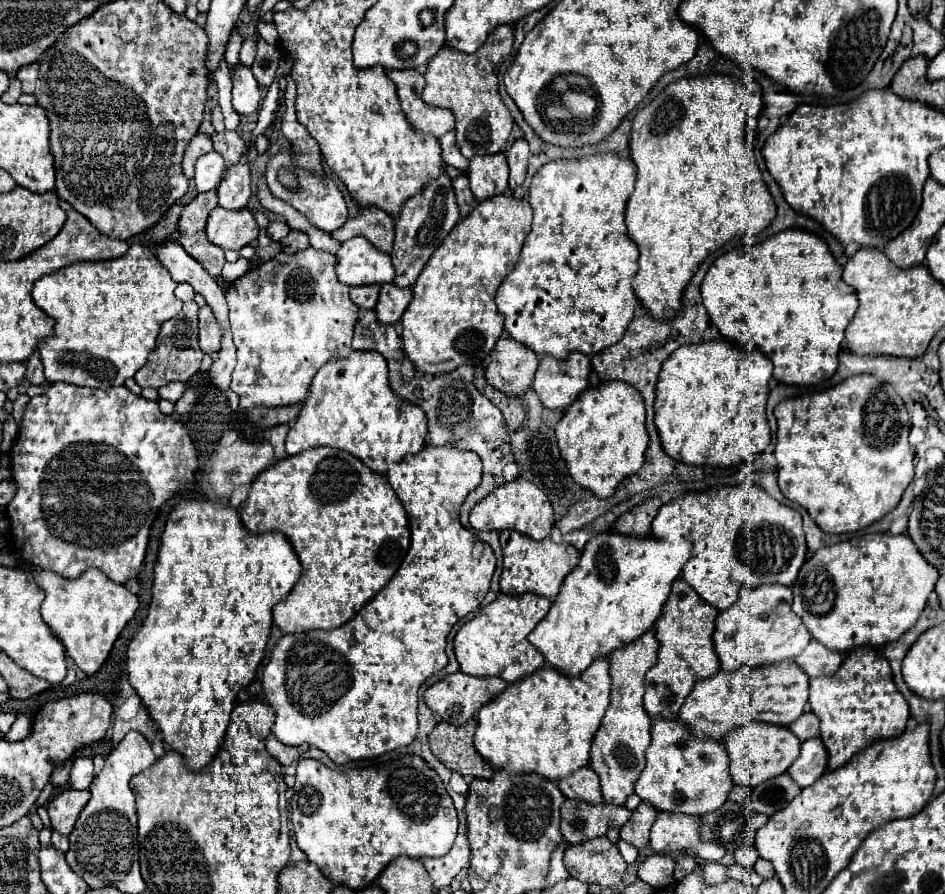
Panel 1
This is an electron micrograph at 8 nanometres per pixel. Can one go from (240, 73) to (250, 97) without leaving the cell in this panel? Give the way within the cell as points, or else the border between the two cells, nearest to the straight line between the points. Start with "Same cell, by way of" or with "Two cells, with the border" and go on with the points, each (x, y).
Same cell, by way of (248, 86)

